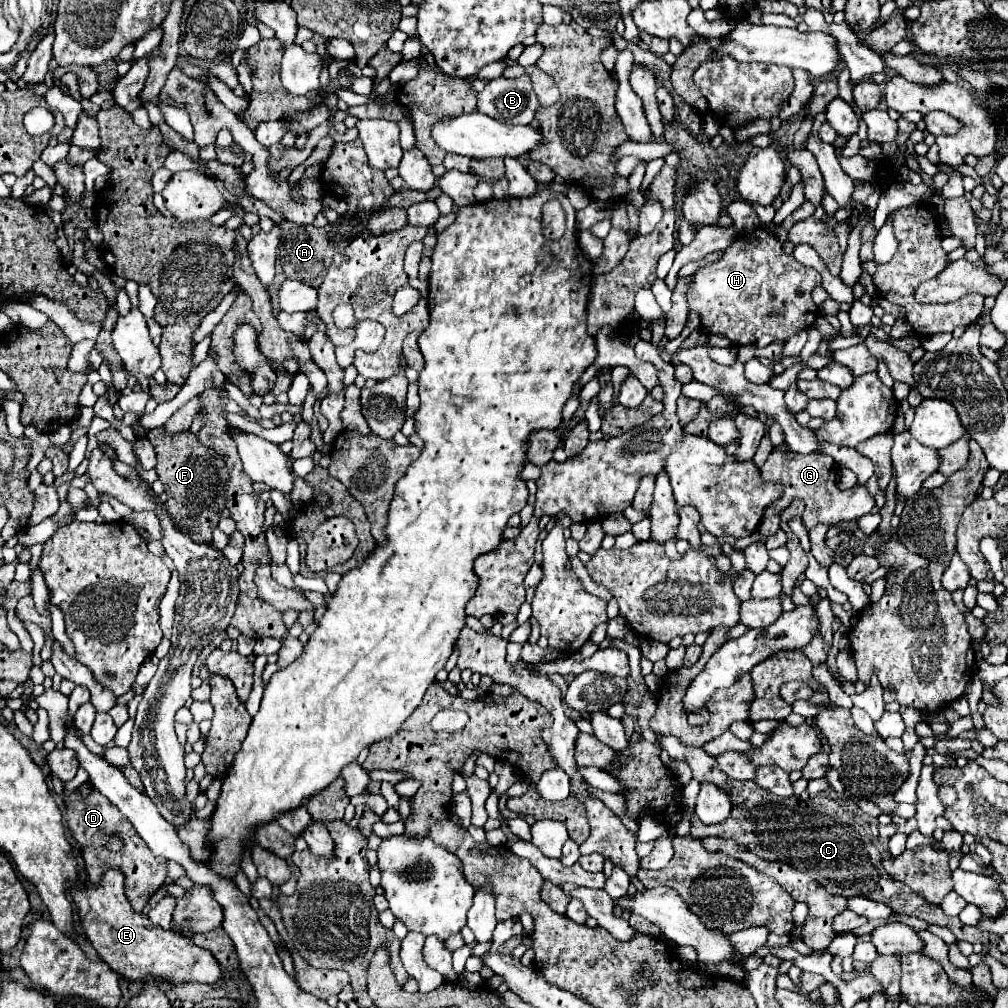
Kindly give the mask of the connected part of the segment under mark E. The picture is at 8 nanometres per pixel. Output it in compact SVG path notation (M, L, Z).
M109 870L101 878L99 886L73 888L71 896L77 904L79 920L89 942L109 964L109 968L123 978L131 982L153 978L175 986L187 982L217 984L225 978L223 968L209 950L195 946L189 938L183 938L177 932L167 932L159 926L153 926L145 914L131 910L123 888L123 874L119 870Z

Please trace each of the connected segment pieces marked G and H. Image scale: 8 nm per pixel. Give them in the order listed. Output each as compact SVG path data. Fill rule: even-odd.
M773 448L769 458L765 460L761 468L761 478L765 482L779 482L783 486L783 494L779 502L773 506L765 508L763 520L757 528L761 536L773 536L779 532L779 522L781 522L781 512L795 500L801 498L805 502L805 512L803 512L803 526L807 532L811 532L817 524L829 524L835 526L839 522L849 522L859 516L865 516L871 512L875 506L873 496L867 492L865 486L855 486L851 490L839 490L837 488L837 466L831 456L825 454L793 454L793 450L783 450L783 448Z
M757 228L751 234L739 234L719 260L691 276L687 304L699 314L707 334L721 334L735 346L755 344L763 334L785 342L815 322L819 308L811 300L811 290L819 284L817 270L799 264L791 254L783 254L781 242L771 230Z

